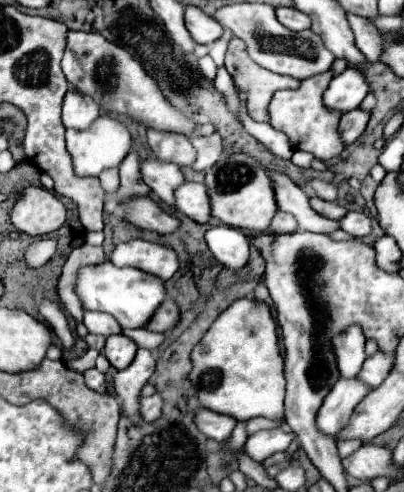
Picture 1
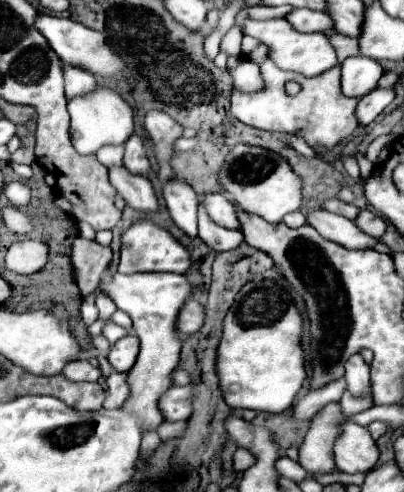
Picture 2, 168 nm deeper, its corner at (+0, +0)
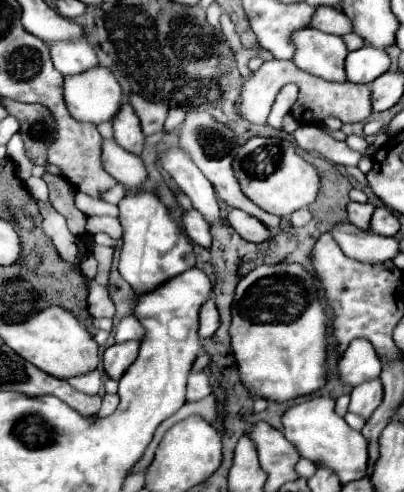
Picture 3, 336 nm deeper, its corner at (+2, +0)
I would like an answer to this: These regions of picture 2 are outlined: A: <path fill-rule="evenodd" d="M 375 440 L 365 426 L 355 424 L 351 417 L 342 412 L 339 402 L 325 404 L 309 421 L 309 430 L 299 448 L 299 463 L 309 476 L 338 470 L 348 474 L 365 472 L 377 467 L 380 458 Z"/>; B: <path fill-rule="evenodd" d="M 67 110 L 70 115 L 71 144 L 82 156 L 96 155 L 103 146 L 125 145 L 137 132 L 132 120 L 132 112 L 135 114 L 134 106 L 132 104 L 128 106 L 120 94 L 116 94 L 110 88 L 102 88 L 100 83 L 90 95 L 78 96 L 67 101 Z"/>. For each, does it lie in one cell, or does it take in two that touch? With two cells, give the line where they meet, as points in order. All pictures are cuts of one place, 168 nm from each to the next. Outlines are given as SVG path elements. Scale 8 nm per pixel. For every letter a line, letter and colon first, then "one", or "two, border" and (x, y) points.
A: two, border (351, 419), (341, 427), (341, 433), (333, 444), (332, 449), (336, 469)
B: one

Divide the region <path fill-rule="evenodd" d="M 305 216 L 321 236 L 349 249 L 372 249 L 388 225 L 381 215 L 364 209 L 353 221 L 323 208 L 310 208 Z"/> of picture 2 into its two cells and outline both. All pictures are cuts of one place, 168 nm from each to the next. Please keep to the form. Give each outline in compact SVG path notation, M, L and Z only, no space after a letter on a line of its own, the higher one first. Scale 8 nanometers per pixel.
M323 208L305 211L307 223L321 236L349 249L372 249L379 239L371 238L348 218L333 214Z
M364 209L360 210L360 213L355 216L353 222L362 232L371 236L371 238L377 239L384 235L384 231L387 230L388 225L381 215Z

